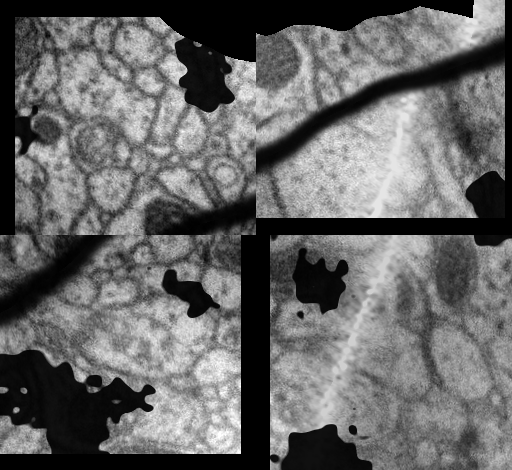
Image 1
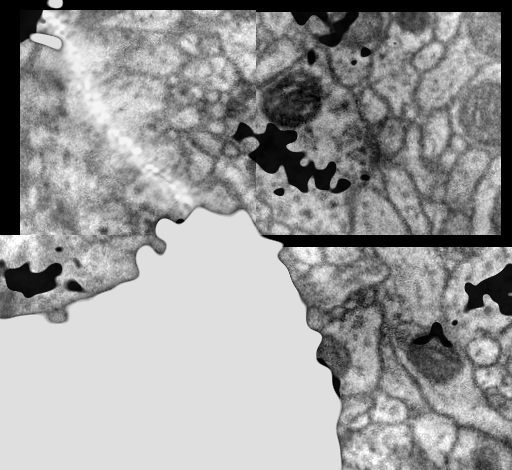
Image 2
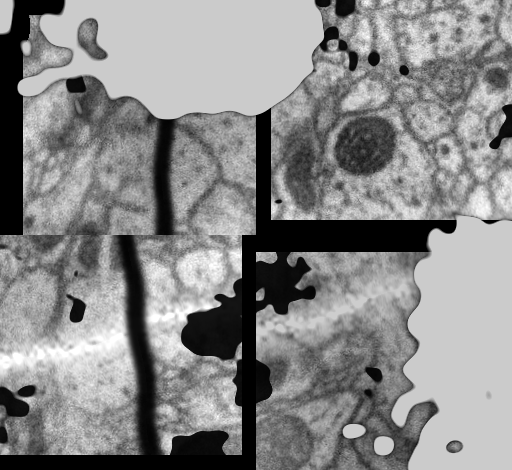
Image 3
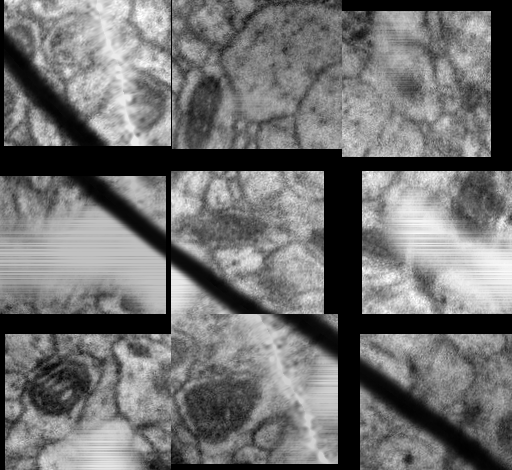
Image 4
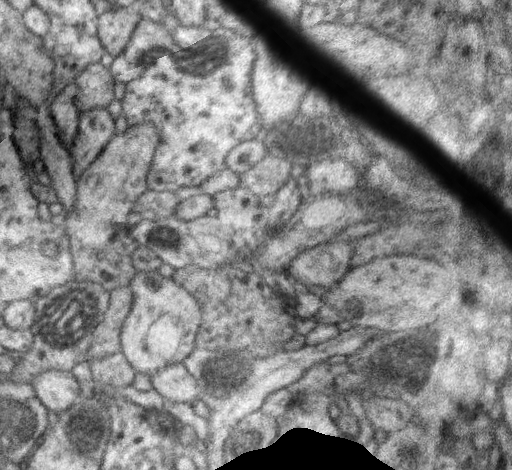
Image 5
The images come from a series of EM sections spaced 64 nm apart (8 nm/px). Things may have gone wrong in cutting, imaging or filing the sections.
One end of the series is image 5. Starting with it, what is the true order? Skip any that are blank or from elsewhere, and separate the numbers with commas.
5, 4, 2, 1, 3

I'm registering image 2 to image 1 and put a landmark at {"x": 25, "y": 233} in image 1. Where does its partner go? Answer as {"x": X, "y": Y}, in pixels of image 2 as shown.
{"x": 437, "y": 109}

